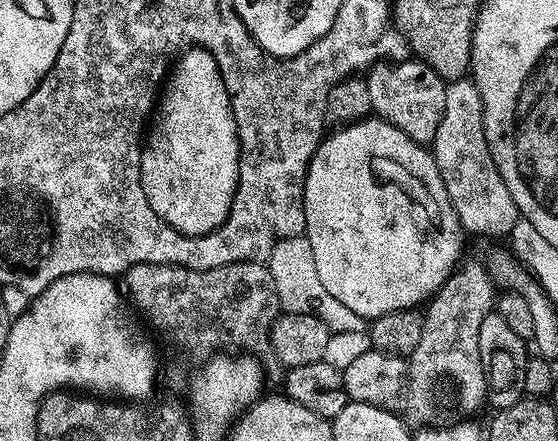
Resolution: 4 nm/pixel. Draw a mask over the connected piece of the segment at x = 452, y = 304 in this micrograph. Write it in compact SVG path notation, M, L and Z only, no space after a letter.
M467 258L465 261L459 262L454 268L454 272L444 281L444 285L434 294L433 299L429 300L428 306L424 311L423 333L420 335L420 341L417 342L413 352L408 356L408 378L406 381L406 389L404 392L405 406L410 406L410 411L418 419L423 419L421 422L426 425L433 424L435 421L446 421L451 418L450 406L453 403L458 403L458 407L462 411L478 411L484 407L486 403L486 378L484 377L484 369L480 365L480 324L484 321L484 317L488 317L490 311L496 307L496 283L492 278L492 271L489 266L486 267L482 263L477 263L476 260Z

